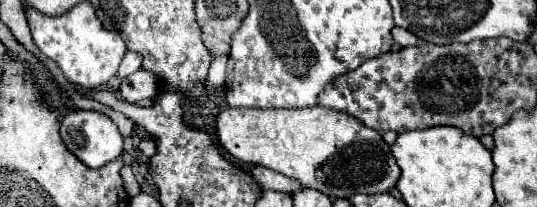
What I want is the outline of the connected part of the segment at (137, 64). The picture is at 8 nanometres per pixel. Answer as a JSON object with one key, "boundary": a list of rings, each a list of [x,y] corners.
{"boundary":[[[127,52],[119,64],[119,70],[117,70],[117,76],[119,78],[125,78],[129,74],[133,74],[137,68],[141,68],[141,54],[137,52]]]}

